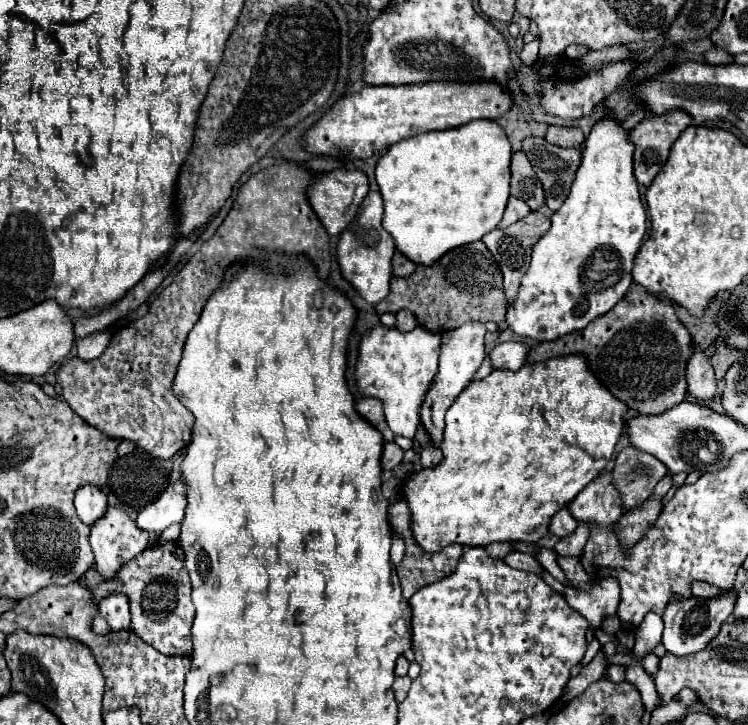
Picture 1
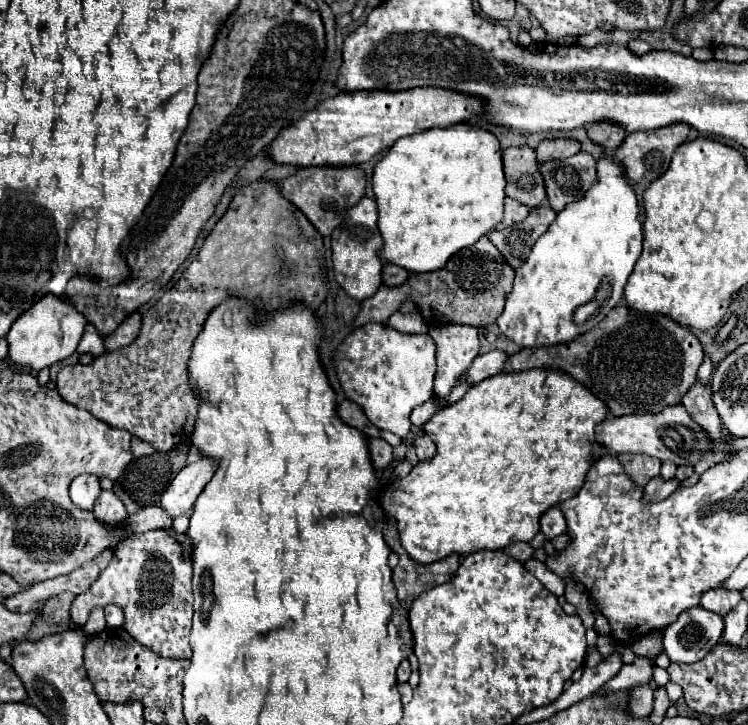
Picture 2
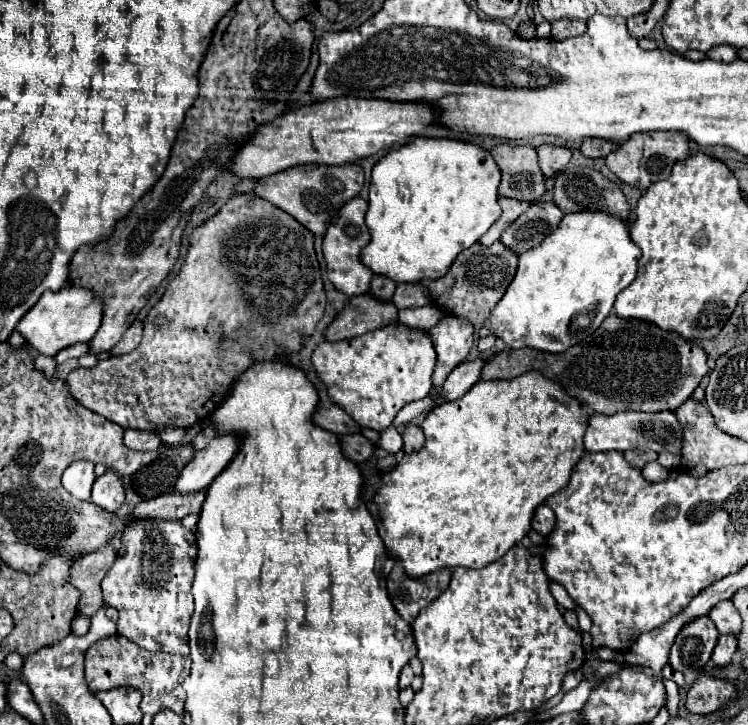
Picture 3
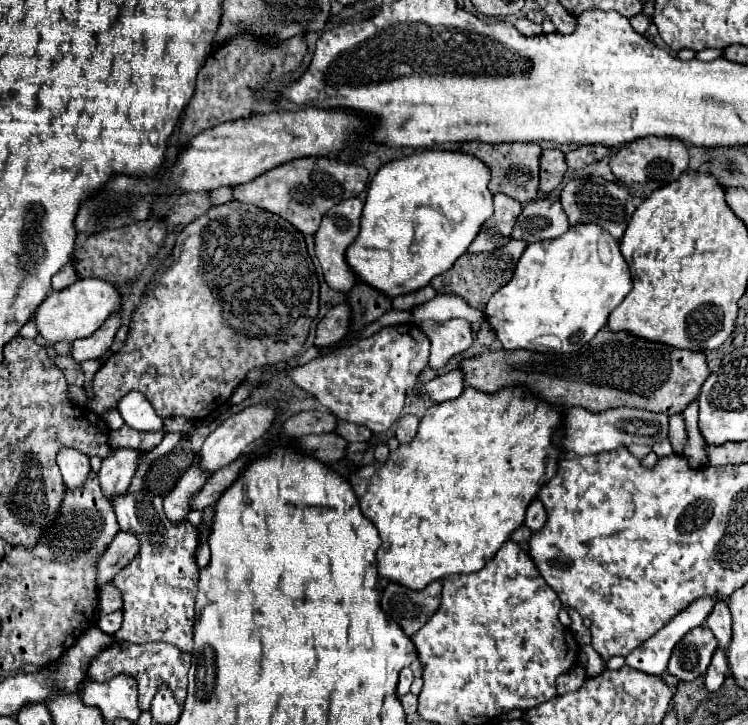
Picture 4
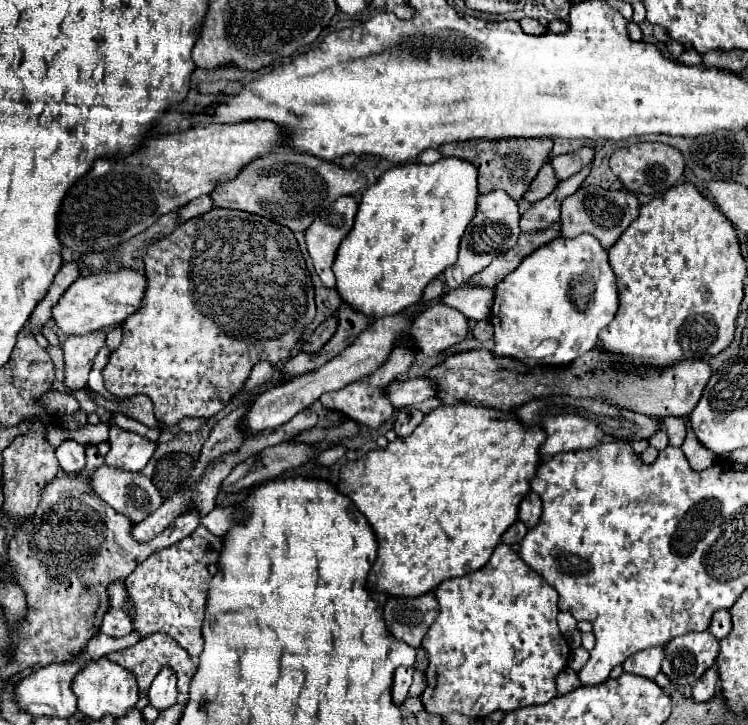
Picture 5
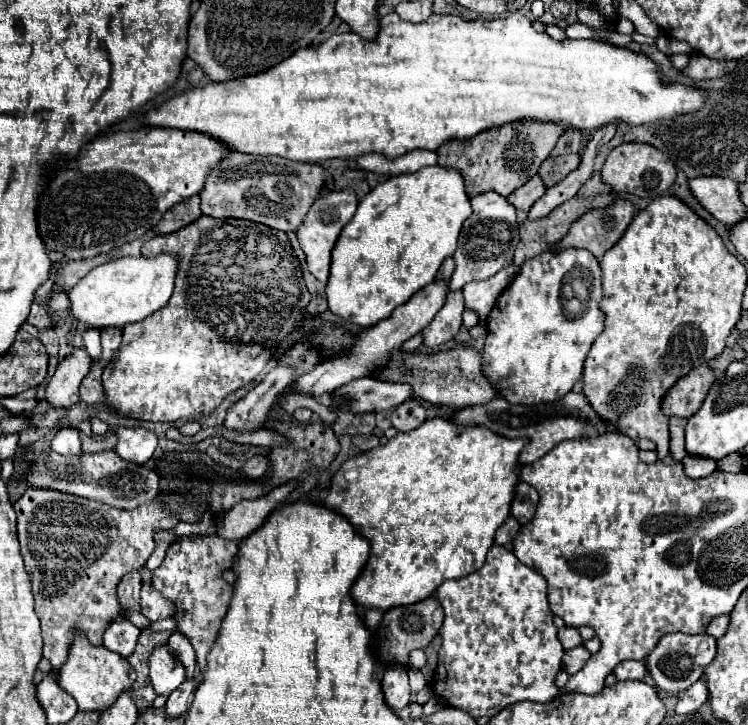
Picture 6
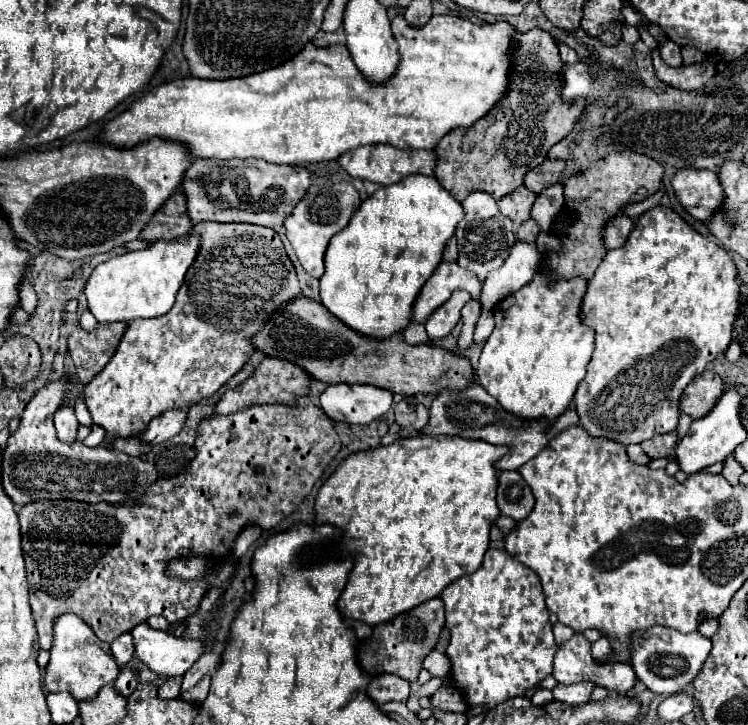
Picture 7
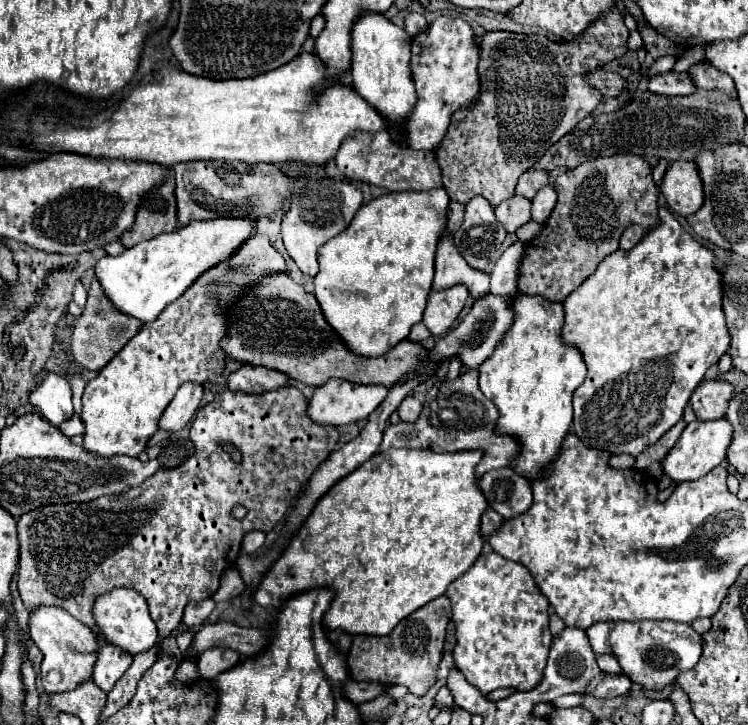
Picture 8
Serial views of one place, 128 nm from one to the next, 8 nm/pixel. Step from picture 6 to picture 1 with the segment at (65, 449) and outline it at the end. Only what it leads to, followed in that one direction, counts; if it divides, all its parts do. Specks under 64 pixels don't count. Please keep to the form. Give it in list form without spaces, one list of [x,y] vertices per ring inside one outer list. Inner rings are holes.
[[[82,486],[76,492],[74,498],[74,506],[76,506],[76,514],[78,518],[86,524],[86,526],[94,526],[96,520],[100,520],[106,510],[108,510],[108,502],[106,502],[106,494],[102,494],[102,490],[98,486]]]

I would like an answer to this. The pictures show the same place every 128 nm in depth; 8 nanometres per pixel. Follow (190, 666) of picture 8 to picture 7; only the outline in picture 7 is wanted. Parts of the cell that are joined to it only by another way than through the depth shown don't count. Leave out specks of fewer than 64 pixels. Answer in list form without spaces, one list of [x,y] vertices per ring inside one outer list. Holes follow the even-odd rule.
[[[170,678],[170,680],[166,680],[158,688],[158,696],[160,698],[176,698],[178,692],[180,692],[180,682],[182,682],[182,678]]]

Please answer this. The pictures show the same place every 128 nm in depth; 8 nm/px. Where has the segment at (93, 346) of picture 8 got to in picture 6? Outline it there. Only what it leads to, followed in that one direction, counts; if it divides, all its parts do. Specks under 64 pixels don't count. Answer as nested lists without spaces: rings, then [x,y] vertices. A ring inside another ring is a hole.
[[[104,328],[100,332],[100,338],[102,338],[102,364],[98,364],[94,360],[94,366],[98,368],[104,368],[116,354],[118,346],[120,346],[120,340],[122,340],[122,328]],[[90,370],[90,374],[80,384],[80,400],[88,406],[106,404],[106,392],[102,390],[100,376],[102,376],[100,370]]]

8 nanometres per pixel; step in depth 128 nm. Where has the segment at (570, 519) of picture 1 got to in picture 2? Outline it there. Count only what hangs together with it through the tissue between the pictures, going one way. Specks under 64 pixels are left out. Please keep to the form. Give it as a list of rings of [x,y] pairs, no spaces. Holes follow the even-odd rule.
[[[558,506],[550,508],[542,518],[540,518],[540,526],[542,526],[542,532],[548,536],[548,538],[556,538],[560,534],[566,532],[566,520],[564,520],[564,514],[560,512]]]

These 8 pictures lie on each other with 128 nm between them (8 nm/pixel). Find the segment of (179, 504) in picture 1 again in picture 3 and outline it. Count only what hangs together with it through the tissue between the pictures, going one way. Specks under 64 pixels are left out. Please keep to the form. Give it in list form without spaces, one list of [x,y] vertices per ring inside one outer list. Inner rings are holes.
[[[216,436],[184,466],[180,478],[174,484],[174,492],[192,494],[204,490],[228,466],[236,450],[238,440],[234,436]]]

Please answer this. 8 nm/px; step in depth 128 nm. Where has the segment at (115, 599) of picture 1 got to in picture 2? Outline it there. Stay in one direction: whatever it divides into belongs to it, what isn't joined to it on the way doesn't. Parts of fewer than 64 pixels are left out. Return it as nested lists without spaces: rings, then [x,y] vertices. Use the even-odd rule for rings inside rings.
[[[116,604],[106,606],[104,612],[106,612],[106,622],[108,622],[108,626],[112,626],[112,628],[120,628],[120,626],[124,624],[124,612],[122,612]]]

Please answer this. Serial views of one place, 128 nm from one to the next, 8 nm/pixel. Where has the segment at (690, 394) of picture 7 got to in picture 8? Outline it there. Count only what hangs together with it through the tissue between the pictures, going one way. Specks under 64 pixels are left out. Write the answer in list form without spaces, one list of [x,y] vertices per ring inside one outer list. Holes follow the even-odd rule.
[[[702,380],[692,392],[690,404],[698,420],[718,420],[726,414],[728,402],[732,398],[732,384],[724,380]]]

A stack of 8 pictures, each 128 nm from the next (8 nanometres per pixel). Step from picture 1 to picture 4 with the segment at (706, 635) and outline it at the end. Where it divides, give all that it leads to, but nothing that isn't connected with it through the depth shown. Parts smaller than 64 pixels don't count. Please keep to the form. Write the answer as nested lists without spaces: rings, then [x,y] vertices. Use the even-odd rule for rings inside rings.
[[[698,626],[690,630],[672,650],[668,672],[678,680],[694,680],[702,676],[716,650],[716,640],[710,628]]]

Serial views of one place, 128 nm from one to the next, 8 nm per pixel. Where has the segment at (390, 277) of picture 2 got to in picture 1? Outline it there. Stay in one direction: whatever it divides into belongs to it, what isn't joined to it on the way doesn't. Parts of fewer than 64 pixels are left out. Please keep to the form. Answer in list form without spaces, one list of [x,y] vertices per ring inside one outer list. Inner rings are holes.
[[[396,252],[392,258],[392,268],[394,268],[394,276],[410,276],[414,272],[416,264],[410,258],[406,258],[404,254]]]

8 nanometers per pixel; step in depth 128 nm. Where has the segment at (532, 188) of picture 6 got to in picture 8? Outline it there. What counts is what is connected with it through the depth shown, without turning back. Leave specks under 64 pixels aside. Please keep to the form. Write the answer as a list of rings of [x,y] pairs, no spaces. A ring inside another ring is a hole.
[[[514,194],[510,200],[504,200],[494,208],[498,220],[504,224],[506,232],[516,232],[522,224],[530,220],[532,202],[520,194]]]

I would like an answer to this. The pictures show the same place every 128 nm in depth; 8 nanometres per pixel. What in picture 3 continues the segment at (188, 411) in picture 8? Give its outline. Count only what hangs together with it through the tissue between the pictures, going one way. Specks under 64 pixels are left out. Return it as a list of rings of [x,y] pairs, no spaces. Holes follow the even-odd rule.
[[[106,472],[104,476],[96,478],[92,488],[92,502],[104,510],[116,512],[124,502],[124,488],[122,488],[120,476]]]

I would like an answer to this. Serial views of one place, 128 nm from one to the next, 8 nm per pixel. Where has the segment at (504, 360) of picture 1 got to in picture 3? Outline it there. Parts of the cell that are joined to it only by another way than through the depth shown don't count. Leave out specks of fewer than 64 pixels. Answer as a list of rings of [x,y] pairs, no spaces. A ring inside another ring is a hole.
[[[476,358],[472,362],[462,362],[458,368],[454,368],[454,372],[446,378],[446,384],[442,386],[440,392],[442,398],[444,400],[462,398],[482,378],[484,364],[486,364],[484,358]]]

